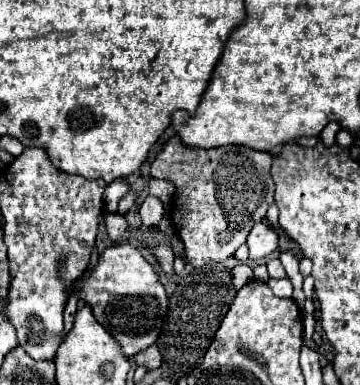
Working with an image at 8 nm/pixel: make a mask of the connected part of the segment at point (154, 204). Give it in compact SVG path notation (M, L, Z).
M147 195L145 201L141 203L139 207L139 215L141 215L141 221L147 225L147 227L153 227L161 221L161 217L165 215L165 207L163 207L163 201L159 197L153 197L153 195Z

